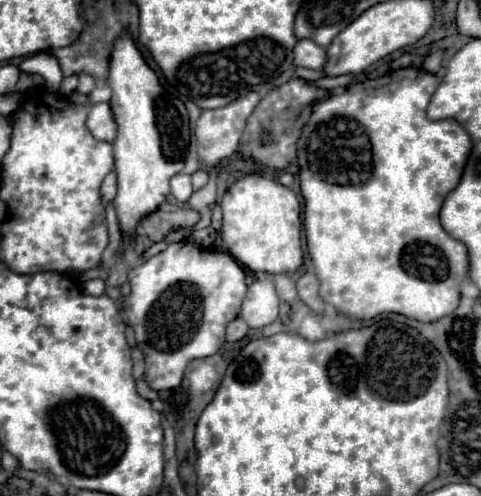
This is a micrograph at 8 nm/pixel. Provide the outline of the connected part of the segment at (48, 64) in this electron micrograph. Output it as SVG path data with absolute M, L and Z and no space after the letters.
M38 53L38 55L32 55L28 59L24 59L20 63L20 69L26 71L26 73L38 73L46 79L46 89L50 93L58 93L60 89L60 83L62 83L62 71L60 71L60 63L54 55L48 55L48 53Z

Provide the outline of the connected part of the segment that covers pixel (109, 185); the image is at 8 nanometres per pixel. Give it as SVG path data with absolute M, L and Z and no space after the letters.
M112 171L112 173L108 173L106 179L102 181L102 201L104 201L104 205L112 203L114 197L116 197L116 173Z

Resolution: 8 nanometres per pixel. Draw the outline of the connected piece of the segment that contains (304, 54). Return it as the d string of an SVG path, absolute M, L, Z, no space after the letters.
M302 39L296 43L296 47L294 47L294 65L296 67L322 71L326 63L328 63L328 55L326 55L324 47L320 47L308 39Z

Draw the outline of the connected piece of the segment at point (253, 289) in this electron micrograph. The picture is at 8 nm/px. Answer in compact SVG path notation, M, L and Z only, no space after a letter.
M256 279L248 287L240 317L250 329L262 329L278 319L278 295L268 279Z

